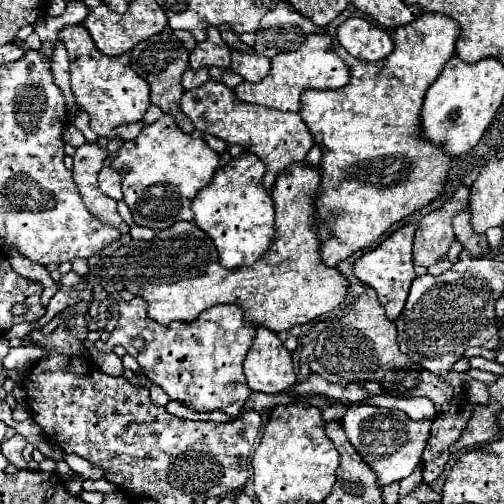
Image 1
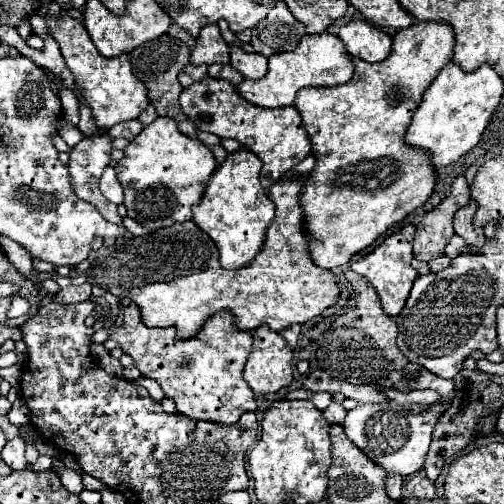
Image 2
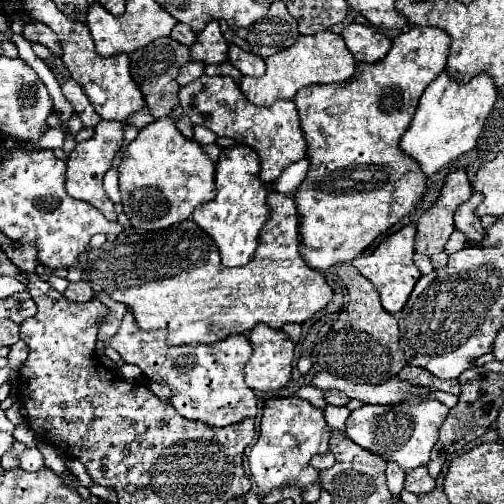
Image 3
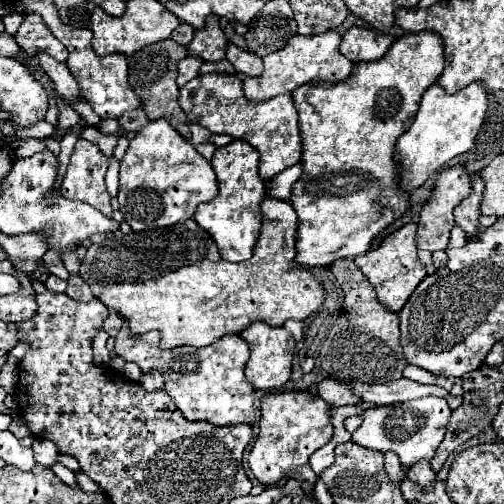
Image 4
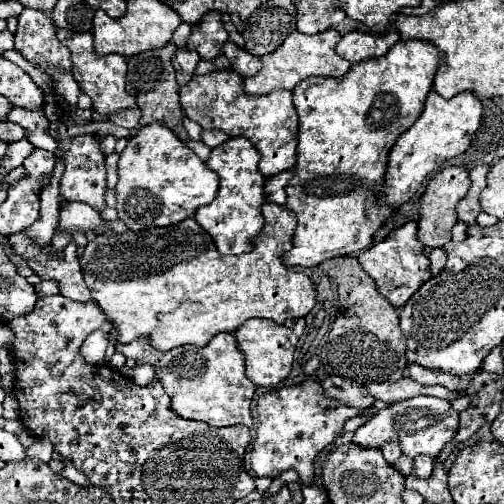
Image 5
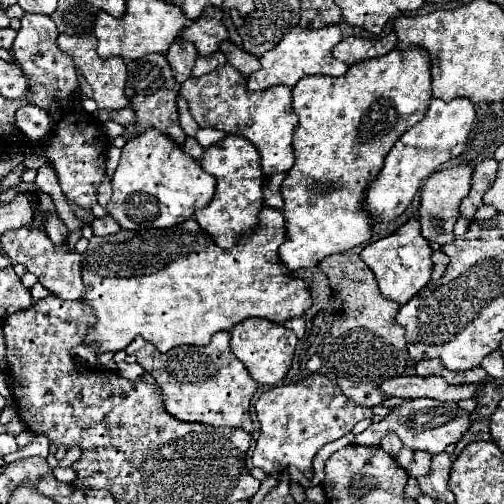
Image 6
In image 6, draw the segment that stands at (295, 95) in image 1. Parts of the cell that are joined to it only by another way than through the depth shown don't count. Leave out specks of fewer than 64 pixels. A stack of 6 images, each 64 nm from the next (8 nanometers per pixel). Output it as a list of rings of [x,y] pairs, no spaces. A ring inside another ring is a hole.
[[[294,26],[280,40],[280,44],[276,44],[272,50],[264,52],[258,58],[262,68],[248,76],[248,88],[254,90],[254,92],[276,86],[276,84],[284,84],[284,86],[292,88],[300,78],[310,76],[310,74],[326,74],[326,76],[342,76],[342,74],[346,74],[348,66],[340,64],[340,60],[336,60],[332,56],[332,48],[340,40],[342,40],[342,32],[340,32],[338,26],[324,26],[324,28],[318,28],[318,30]]]

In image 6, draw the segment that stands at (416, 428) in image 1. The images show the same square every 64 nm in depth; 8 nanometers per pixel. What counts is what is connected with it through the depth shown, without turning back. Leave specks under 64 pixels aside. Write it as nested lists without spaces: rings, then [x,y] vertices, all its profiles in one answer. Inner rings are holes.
[[[420,398],[420,400],[410,400],[402,406],[398,406],[394,414],[388,414],[380,422],[372,422],[364,432],[356,434],[356,444],[378,446],[384,434],[396,432],[400,436],[402,444],[408,446],[410,450],[428,450],[430,454],[438,454],[448,444],[460,442],[470,426],[472,426],[472,416],[468,410],[462,410],[458,406],[458,402],[454,402],[454,400],[440,402],[440,400],[432,400],[432,398]]]

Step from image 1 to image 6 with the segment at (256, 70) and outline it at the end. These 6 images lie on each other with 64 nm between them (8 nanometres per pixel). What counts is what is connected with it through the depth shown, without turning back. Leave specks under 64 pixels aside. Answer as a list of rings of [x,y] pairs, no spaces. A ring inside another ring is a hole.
[[[224,40],[224,44],[220,44],[220,52],[224,52],[228,64],[236,66],[244,76],[250,76],[252,72],[256,72],[260,68],[260,62],[256,56],[240,50],[236,44],[232,44],[230,40]]]

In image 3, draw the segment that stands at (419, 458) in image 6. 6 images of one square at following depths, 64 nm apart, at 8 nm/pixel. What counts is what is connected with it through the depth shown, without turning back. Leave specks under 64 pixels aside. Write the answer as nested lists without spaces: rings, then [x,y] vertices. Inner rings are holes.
[[[418,466],[418,468],[414,468],[414,470],[410,470],[406,474],[406,484],[404,486],[410,492],[426,494],[426,492],[432,492],[432,488],[436,486],[436,482],[434,482],[434,478],[430,478],[426,466]]]

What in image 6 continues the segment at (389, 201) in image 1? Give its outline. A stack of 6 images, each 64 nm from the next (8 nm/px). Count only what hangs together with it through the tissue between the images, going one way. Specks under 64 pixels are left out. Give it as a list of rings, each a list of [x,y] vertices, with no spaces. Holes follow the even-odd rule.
[[[410,48],[408,52],[392,50],[376,60],[362,60],[350,66],[340,78],[306,76],[292,88],[292,110],[300,118],[292,138],[296,162],[280,186],[284,198],[282,214],[286,220],[286,242],[280,246],[280,258],[288,270],[312,268],[330,254],[352,250],[370,240],[370,218],[362,208],[366,188],[380,172],[396,140],[426,116],[430,100],[428,56],[420,48]]]

